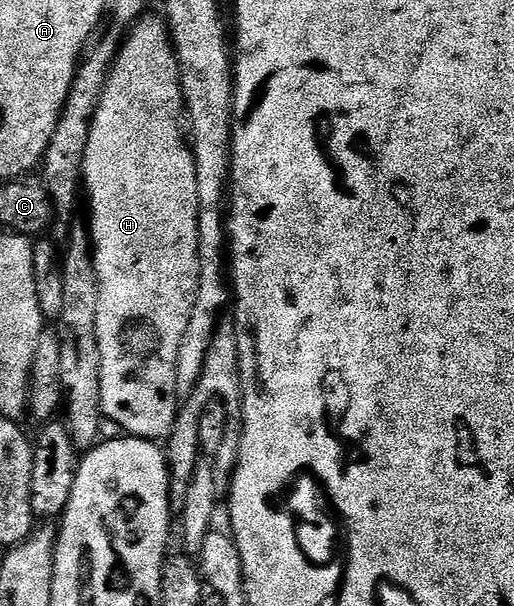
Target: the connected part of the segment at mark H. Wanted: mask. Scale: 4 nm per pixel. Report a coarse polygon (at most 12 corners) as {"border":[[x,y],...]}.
{"border":[[141,18],[82,180],[100,401],[162,441],[197,299],[197,165]]}

